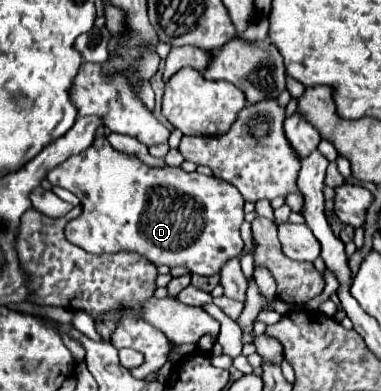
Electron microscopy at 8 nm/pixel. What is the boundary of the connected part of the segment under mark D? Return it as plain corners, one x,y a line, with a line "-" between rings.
96,138
90,148
76,156
70,156
66,162
48,172
48,180
52,186
62,186
80,198
82,214
68,222
66,238
86,252
136,252
154,266
184,266
192,274
214,276
244,248
244,242
240,238
240,226
244,222
244,200
234,186
214,176
208,178
198,172
184,172
182,168
150,168
138,156
114,150
108,138

